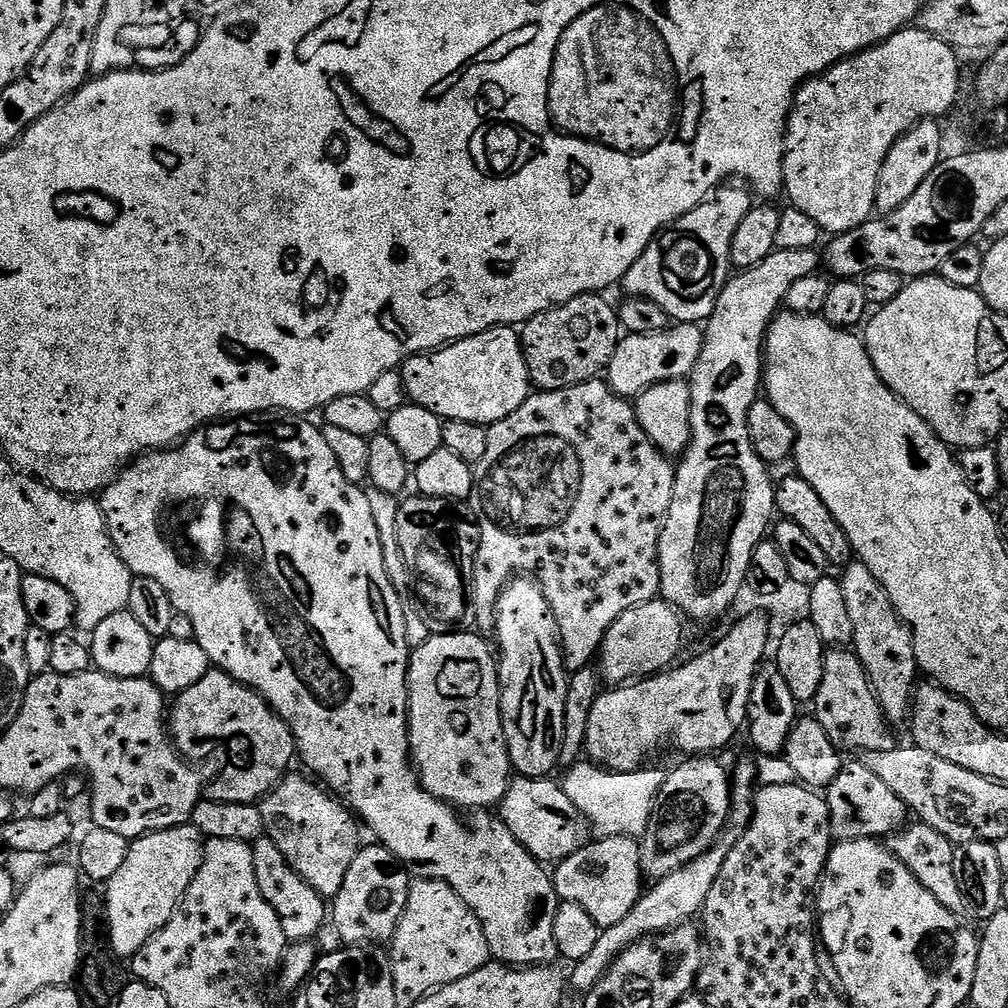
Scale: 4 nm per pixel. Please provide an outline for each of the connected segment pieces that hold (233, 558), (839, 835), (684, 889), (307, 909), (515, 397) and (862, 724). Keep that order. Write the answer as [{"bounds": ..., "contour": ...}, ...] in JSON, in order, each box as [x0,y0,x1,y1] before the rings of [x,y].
[{"bounds":[98,418,561,968],"contour":[[[232,418],[227,422],[213,422],[203,428],[197,428],[191,436],[187,437],[183,442],[177,443],[175,446],[169,446],[163,450],[152,450],[147,454],[141,454],[131,461],[117,475],[116,479],[99,493],[98,503],[104,521],[108,527],[110,538],[116,547],[116,553],[123,558],[126,566],[132,571],[133,576],[145,576],[146,578],[154,578],[158,582],[158,586],[162,586],[162,590],[166,590],[168,597],[172,599],[172,607],[177,613],[180,612],[186,619],[192,623],[191,635],[194,637],[197,644],[202,646],[202,650],[206,650],[209,661],[219,671],[227,672],[228,675],[233,676],[234,679],[239,680],[240,683],[248,685],[253,688],[255,692],[260,693],[268,705],[272,707],[277,714],[282,717],[288,728],[292,731],[292,737],[296,740],[296,746],[299,755],[304,755],[304,764],[308,768],[313,768],[317,772],[315,775],[319,777],[325,785],[330,786],[331,791],[336,794],[344,792],[343,799],[346,801],[347,807],[373,832],[375,839],[379,841],[383,847],[388,848],[393,854],[398,857],[401,864],[407,866],[419,879],[421,880],[444,880],[451,886],[455,892],[460,895],[462,902],[466,902],[466,906],[472,911],[477,918],[480,919],[480,925],[484,927],[486,934],[486,942],[488,943],[489,953],[499,963],[515,966],[517,968],[531,968],[533,966],[544,966],[549,963],[548,960],[551,956],[557,955],[556,943],[554,942],[554,918],[556,911],[560,909],[561,899],[556,895],[556,885],[553,877],[550,875],[549,869],[540,861],[534,859],[526,849],[518,842],[518,838],[514,838],[514,834],[510,834],[510,830],[505,826],[504,821],[497,818],[495,815],[489,814],[484,810],[476,810],[471,813],[472,816],[468,821],[464,821],[459,811],[453,805],[446,803],[444,800],[439,800],[437,796],[432,796],[427,792],[420,783],[419,775],[410,763],[410,749],[408,747],[408,661],[410,659],[410,637],[408,634],[408,623],[404,617],[406,605],[400,601],[402,595],[401,589],[394,586],[394,582],[390,582],[390,574],[386,570],[386,558],[382,550],[382,542],[380,541],[380,531],[378,530],[378,522],[374,520],[374,510],[370,508],[368,501],[367,491],[363,487],[350,483],[342,474],[342,466],[338,466],[338,458],[334,458],[334,453],[330,450],[330,445],[326,443],[323,431],[319,427],[315,428],[311,424],[311,419],[308,418],[280,418],[284,420],[276,420],[273,424],[263,424],[263,419],[260,418]]]},{"bounds":[826,762,910,841],"contour":[[[862,762],[845,763],[841,767],[838,778],[834,778],[834,782],[826,789],[826,799],[832,835],[837,841],[884,838],[884,835],[887,837],[901,831],[910,816],[898,794],[894,794],[894,790],[890,790],[886,782],[882,782],[882,778],[878,778],[878,774],[874,774],[874,770],[870,770]]]},{"bounds":[570,760,758,994],"contour":[[[740,760],[736,764],[736,769],[733,767],[730,772],[730,783],[732,786],[732,809],[728,812],[727,825],[719,839],[713,844],[708,852],[704,852],[694,862],[690,862],[685,868],[679,868],[662,880],[657,880],[651,885],[652,889],[645,891],[639,902],[634,906],[634,910],[630,910],[630,914],[626,914],[626,918],[622,918],[622,922],[614,922],[614,926],[603,929],[598,943],[590,949],[590,954],[586,954],[586,958],[575,961],[571,965],[572,980],[570,976],[570,984],[580,991],[580,994],[587,994],[588,991],[608,973],[608,968],[618,959],[632,944],[637,944],[639,940],[651,938],[662,932],[671,932],[674,928],[679,928],[681,924],[687,924],[693,918],[701,915],[704,903],[706,902],[706,894],[710,894],[710,886],[714,886],[714,882],[718,878],[718,874],[722,874],[722,866],[728,857],[728,851],[742,838],[744,831],[750,826],[752,821],[752,810],[754,807],[754,797],[758,791],[757,777],[757,761]]]},{"bounds":[252,838,326,942],"contour":[[[260,838],[252,844],[254,854],[254,874],[258,878],[258,890],[262,890],[262,898],[270,902],[270,906],[278,914],[282,922],[282,930],[289,942],[308,942],[320,932],[320,923],[326,920],[326,900],[319,896],[297,872],[290,862],[278,850],[274,841]]]},{"bounds":[402,326,530,426],"contour":[[[512,326],[491,328],[477,336],[467,336],[465,340],[453,340],[443,348],[410,356],[402,365],[402,375],[408,400],[430,410],[441,421],[462,420],[491,426],[514,414],[530,395],[524,345],[520,343],[520,332]]]},{"bounds":[814,646,894,752],"contour":[[[832,646],[825,651],[824,673],[814,707],[814,719],[824,727],[826,734],[830,734],[837,746],[873,752],[885,752],[894,747],[891,728],[893,725],[880,707],[880,700],[876,697],[872,683],[868,680],[866,670],[856,657],[855,651],[845,650],[840,646]]]}]

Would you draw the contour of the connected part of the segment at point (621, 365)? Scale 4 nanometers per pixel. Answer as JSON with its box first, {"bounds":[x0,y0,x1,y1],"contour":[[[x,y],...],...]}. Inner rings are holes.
{"bounds":[606,324,704,398],"contour":[[[681,324],[665,327],[658,332],[628,334],[614,350],[614,358],[606,369],[606,379],[612,389],[625,398],[635,398],[661,380],[680,380],[691,377],[704,345],[704,328],[700,324]]]}

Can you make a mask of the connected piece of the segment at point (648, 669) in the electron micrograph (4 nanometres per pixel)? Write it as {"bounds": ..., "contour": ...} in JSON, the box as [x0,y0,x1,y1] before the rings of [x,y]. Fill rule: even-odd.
{"bounds":[598,598,686,686],"contour":[[[663,598],[626,610],[626,614],[619,616],[610,630],[606,630],[604,641],[600,643],[598,671],[601,677],[609,685],[623,686],[667,669],[684,648],[684,624],[686,620],[680,609]]]}

